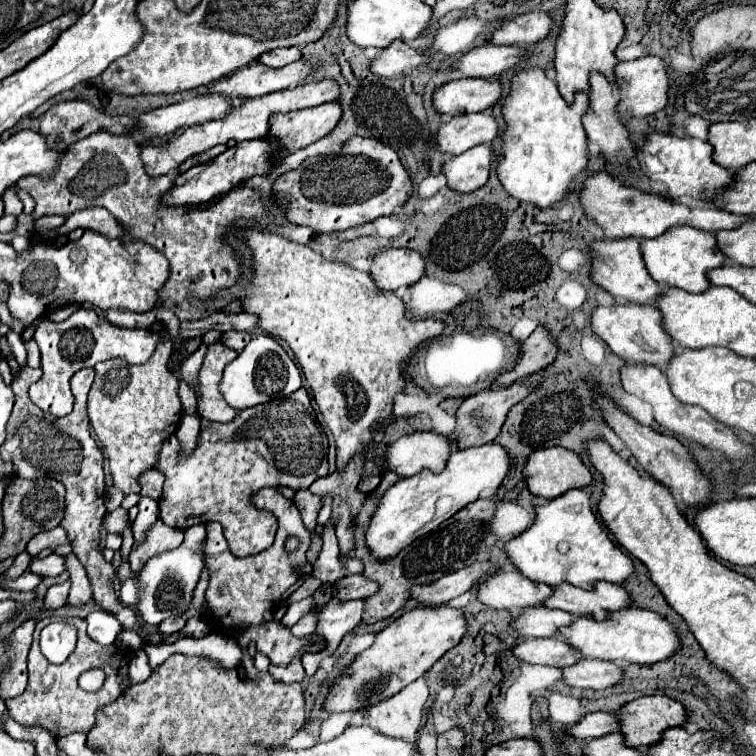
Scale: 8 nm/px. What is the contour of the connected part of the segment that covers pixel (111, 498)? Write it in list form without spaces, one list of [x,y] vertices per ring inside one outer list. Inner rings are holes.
[[[110,487],[110,489],[108,489],[108,495],[106,495],[104,505],[106,505],[106,509],[108,509],[108,511],[114,511],[114,509],[118,509],[118,507],[120,507],[122,499],[124,499],[124,493],[122,493],[122,491],[118,491],[116,487]]]

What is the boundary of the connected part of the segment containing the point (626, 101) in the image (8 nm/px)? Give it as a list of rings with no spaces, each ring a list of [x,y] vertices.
[[[640,57],[634,61],[622,61],[616,65],[616,77],[620,77],[620,115],[624,117],[626,109],[630,107],[636,117],[646,117],[652,113],[658,113],[668,103],[668,91],[670,91],[670,67],[662,57]]]

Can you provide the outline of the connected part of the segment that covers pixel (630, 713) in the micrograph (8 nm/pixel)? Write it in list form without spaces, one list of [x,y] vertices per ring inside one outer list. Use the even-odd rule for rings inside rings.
[[[666,695],[640,697],[626,703],[620,713],[620,731],[630,747],[652,747],[670,727],[680,727],[688,721],[686,707]]]

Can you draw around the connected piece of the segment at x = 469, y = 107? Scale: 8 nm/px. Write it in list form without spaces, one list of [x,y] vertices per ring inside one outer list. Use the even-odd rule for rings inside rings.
[[[456,79],[434,93],[434,107],[440,113],[460,115],[492,109],[502,99],[502,85],[496,79]]]

